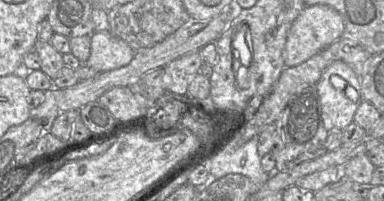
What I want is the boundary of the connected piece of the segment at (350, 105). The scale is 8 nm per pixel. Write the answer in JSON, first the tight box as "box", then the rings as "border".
{"box":[317,62,362,130],"border":[[[345,62],[329,65],[317,82],[324,127],[344,130],[354,122],[354,114],[362,103],[360,76]]]}

